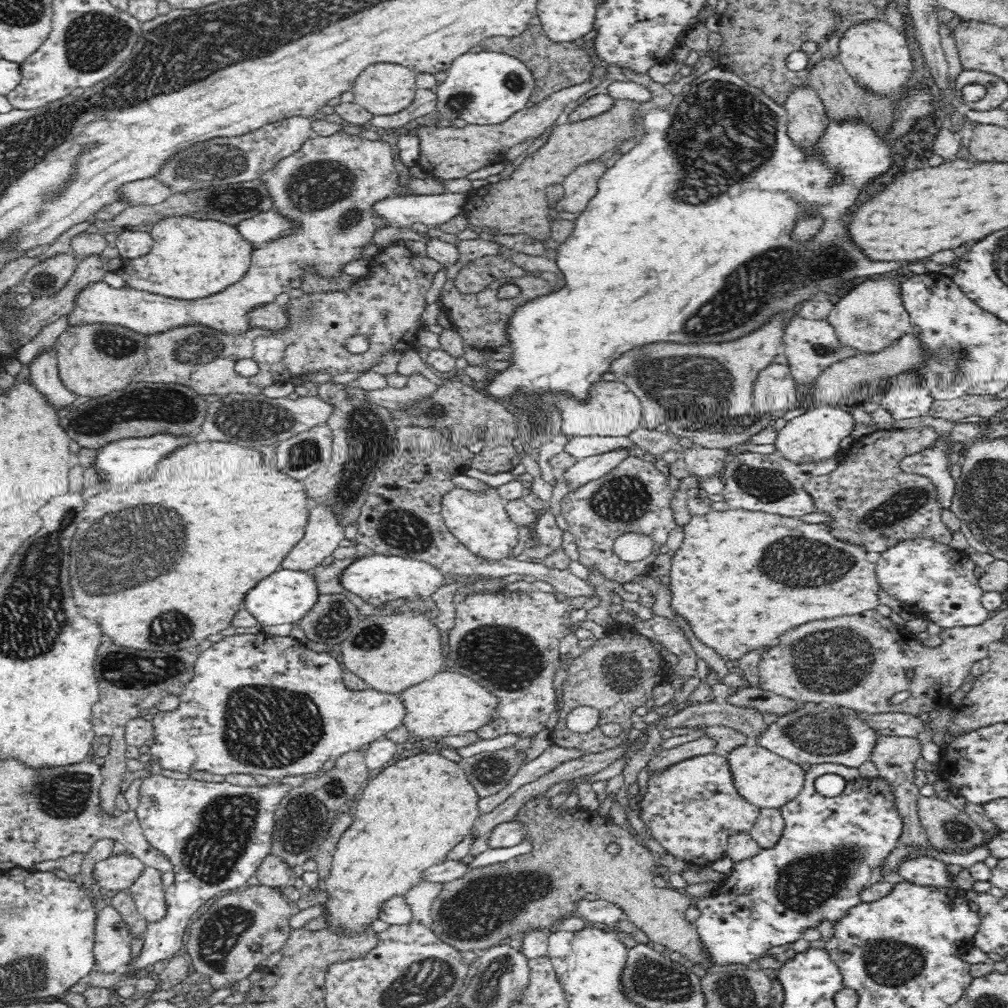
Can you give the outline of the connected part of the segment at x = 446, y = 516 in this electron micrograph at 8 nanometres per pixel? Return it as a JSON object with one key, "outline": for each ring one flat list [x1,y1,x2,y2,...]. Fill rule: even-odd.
{"outline":[[454,487,441,496,441,514,448,529,472,551,488,558,508,556,518,543,520,526,510,519,506,511,506,500,497,488,484,487,465,489]]}

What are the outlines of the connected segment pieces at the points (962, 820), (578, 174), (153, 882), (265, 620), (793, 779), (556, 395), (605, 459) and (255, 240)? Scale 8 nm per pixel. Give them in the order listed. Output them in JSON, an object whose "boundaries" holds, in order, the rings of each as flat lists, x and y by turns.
{"boundaries":[[[921,797,918,800,918,817,935,850,943,852,965,852,984,845,985,831,966,812,937,797]],[[595,161,584,164,583,167,566,177,562,183,564,194,549,206,560,214,562,212,568,212,568,214,582,213,589,200,595,195,598,177,605,170,602,162]],[[148,867,130,891,138,911,148,923,162,922,168,916,166,887,162,884,162,874,158,870]],[[282,567,266,577,248,594,245,608,250,609,263,625,296,623,314,610,320,597,314,569,287,569]],[[742,745,734,752,730,752,727,757,731,761,732,775,734,775,736,787,739,788,740,794,761,810,781,811,803,791,806,770,801,768,798,763,792,762,792,760,788,760,767,748,758,745,752,747]],[[597,380,590,384,583,397,578,397,567,389,551,392,554,406,562,418,561,429,564,434,584,436,584,434,616,434,624,437,630,434,640,420,640,400,628,386,618,380]],[[628,445,615,449,610,452,580,459,572,468,559,475,562,475,565,480,568,480,570,488,574,490,576,486,580,486,589,480,596,480,615,470,622,462,625,462,635,454]],[[264,211,235,224,236,232,250,245,258,246,287,232,287,222,273,212]]]}

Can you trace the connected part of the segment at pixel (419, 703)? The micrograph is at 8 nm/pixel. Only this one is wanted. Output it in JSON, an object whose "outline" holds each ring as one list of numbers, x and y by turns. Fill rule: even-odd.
{"outline":[[448,670,436,673,430,680,408,688,401,695,406,705,405,726,412,737,423,743,443,736,462,736,466,732,478,733,496,718,500,697,469,676]]}

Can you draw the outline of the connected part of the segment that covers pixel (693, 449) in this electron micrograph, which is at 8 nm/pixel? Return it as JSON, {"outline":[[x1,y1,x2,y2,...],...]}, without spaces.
{"outline":[[692,442,692,446,681,449,681,457,687,465,689,474,696,474,701,478,712,473,721,472,724,463,725,452,711,449,704,444]]}

